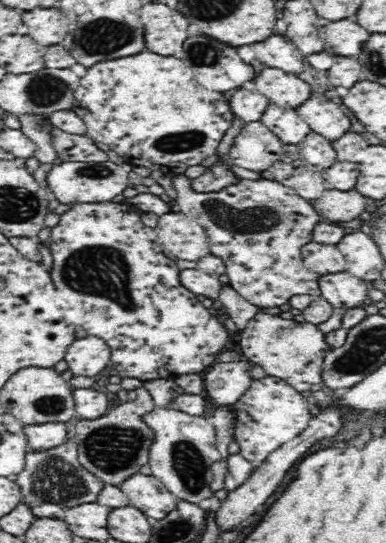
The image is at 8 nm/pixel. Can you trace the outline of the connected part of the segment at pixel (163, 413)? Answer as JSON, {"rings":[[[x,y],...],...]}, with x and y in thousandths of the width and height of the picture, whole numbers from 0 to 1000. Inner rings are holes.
{"rings":[[[409,748],[363,768],[399,794],[381,851],[391,875],[415,884],[464,921],[536,928],[536,919],[549,913],[544,888],[552,873],[544,860],[554,851],[578,845],[560,821],[560,799],[544,772],[528,764],[497,766],[451,751]]]}

